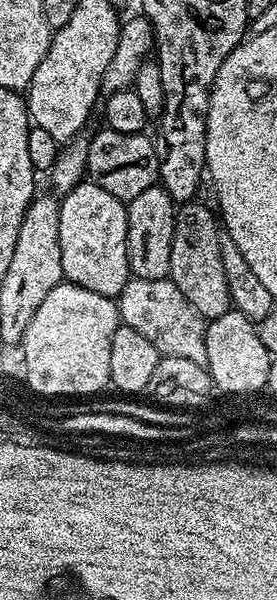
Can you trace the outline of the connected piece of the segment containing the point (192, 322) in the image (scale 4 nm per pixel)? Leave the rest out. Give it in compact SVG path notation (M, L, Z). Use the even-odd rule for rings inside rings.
M131 276L130 282L116 299L121 324L132 327L132 331L140 331L152 347L163 357L176 359L192 359L192 363L206 364L206 327L207 322L180 295L180 287L173 285L168 279L140 279Z

